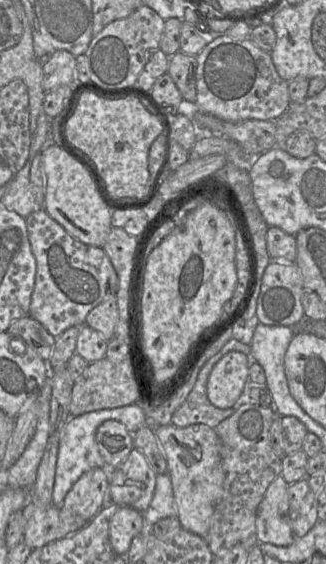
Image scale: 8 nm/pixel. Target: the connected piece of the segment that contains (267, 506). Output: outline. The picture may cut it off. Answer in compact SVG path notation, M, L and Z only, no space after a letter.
M279 475L268 487L257 509L256 530L260 543L289 546L294 540L289 516L289 484Z

